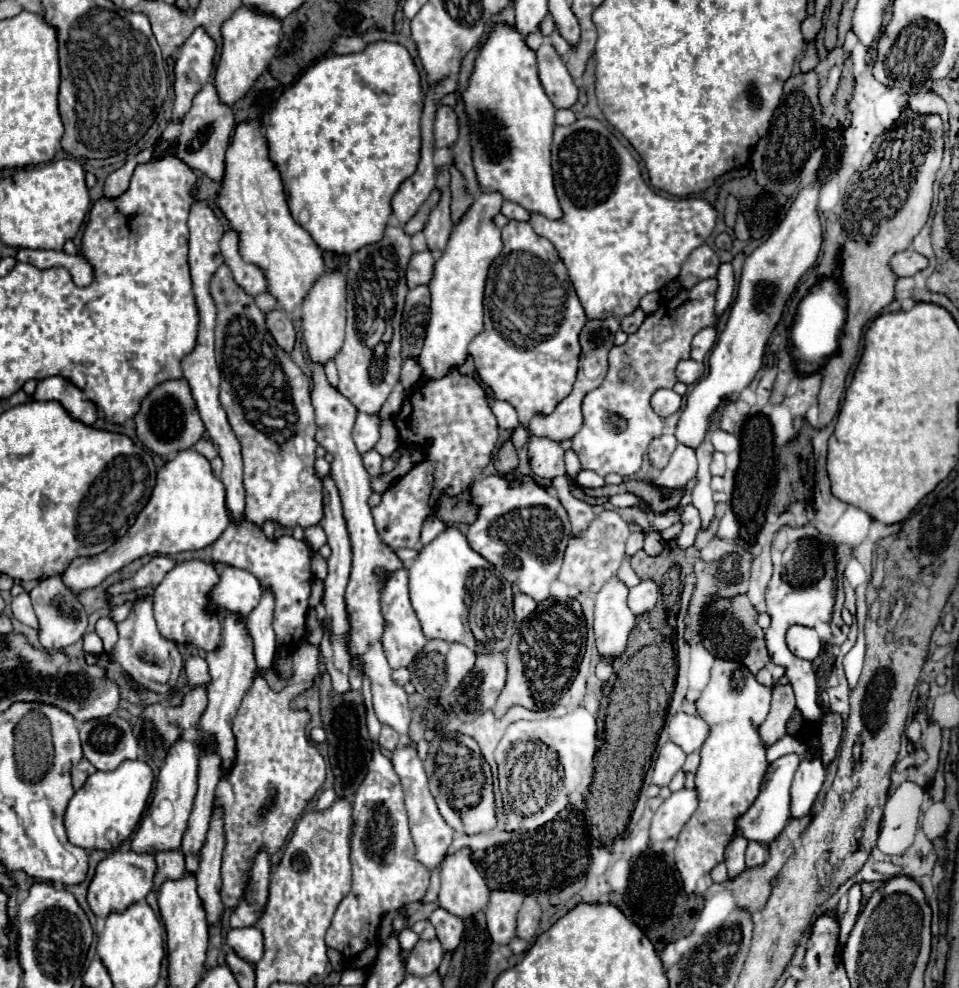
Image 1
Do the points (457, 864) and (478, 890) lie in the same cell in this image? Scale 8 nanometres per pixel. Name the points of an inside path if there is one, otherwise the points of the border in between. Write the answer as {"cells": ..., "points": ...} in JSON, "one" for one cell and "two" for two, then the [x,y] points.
{"cells":"one","points":[[472,873]]}

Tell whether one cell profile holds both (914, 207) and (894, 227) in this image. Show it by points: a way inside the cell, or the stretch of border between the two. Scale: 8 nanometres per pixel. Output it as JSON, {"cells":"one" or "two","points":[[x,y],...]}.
{"cells":"one","points":[[905,216]]}

